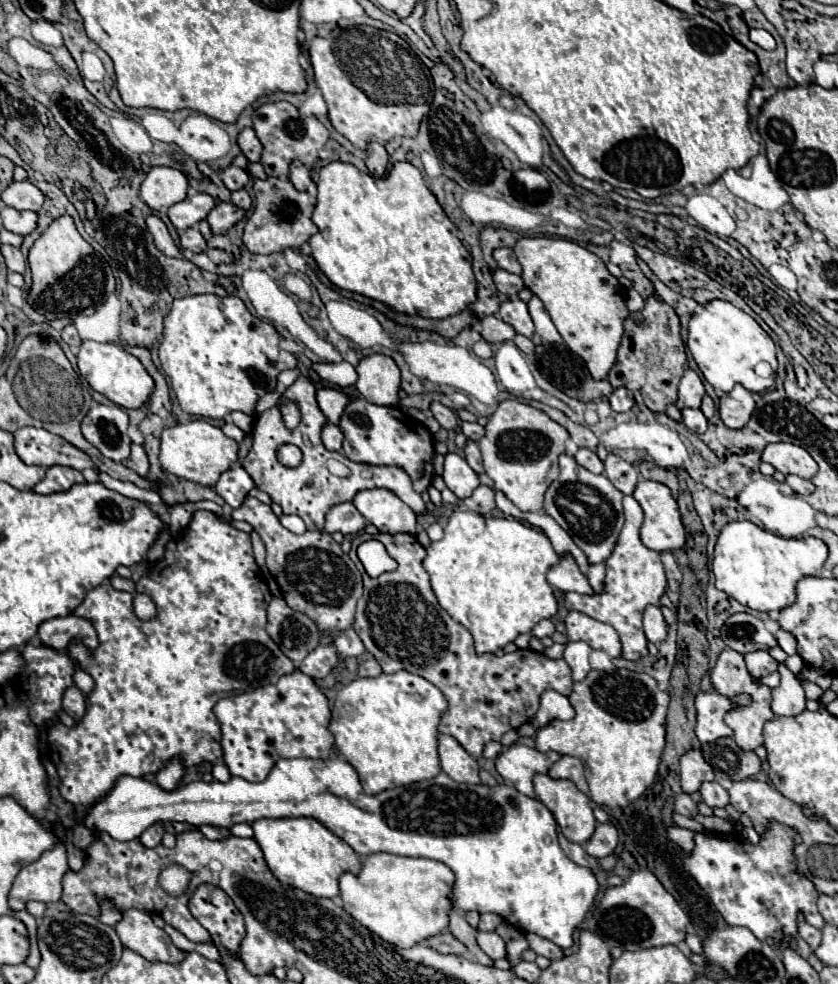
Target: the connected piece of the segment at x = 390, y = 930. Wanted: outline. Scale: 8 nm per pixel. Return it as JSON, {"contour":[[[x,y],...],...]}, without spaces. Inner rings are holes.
{"contour":[[[372,853],[362,857],[358,873],[344,871],[338,885],[344,911],[394,947],[408,949],[448,927],[452,871],[440,861]],[[434,893],[440,895],[440,905],[434,905]]]}

